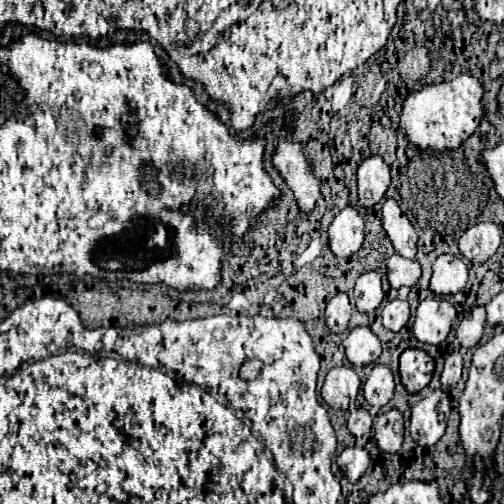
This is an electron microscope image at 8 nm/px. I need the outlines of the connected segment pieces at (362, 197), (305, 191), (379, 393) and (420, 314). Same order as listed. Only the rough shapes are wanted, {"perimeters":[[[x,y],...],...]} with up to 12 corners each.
{"perimeters":[[[382,156],[366,158],[356,172],[358,202],[378,204],[390,186]],[[282,138],[272,162],[308,214],[320,198],[304,144]],[[374,366],[364,382],[364,398],[382,408],[394,394],[388,366]],[[420,302],[412,332],[420,342],[446,340],[456,310]]]}

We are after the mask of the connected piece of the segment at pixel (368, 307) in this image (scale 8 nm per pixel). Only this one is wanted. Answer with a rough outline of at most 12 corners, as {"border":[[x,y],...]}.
{"border":[[364,272],[354,286],[360,312],[374,312],[384,298],[380,274]]}

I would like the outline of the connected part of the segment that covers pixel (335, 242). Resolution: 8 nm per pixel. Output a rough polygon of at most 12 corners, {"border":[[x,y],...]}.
{"border":[[346,206],[328,226],[328,246],[348,258],[364,242],[364,220]]}

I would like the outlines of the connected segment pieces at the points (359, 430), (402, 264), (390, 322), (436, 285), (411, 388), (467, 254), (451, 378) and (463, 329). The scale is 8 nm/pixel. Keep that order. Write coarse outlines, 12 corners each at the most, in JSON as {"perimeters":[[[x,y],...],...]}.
{"perimeters":[[[354,408],[348,418],[350,434],[360,438],[372,428],[372,416]],[[398,254],[386,260],[394,290],[420,280],[420,264]],[[390,300],[382,310],[382,324],[398,332],[410,318],[410,304]],[[438,256],[430,290],[456,294],[468,282],[468,268],[456,256]],[[408,348],[398,366],[410,394],[428,386],[434,360],[424,350]],[[492,222],[468,228],[458,240],[470,262],[486,262],[500,246]],[[452,352],[444,362],[442,386],[456,386],[462,374],[462,356]],[[472,308],[456,338],[462,348],[474,348],[486,326],[486,310]]]}

